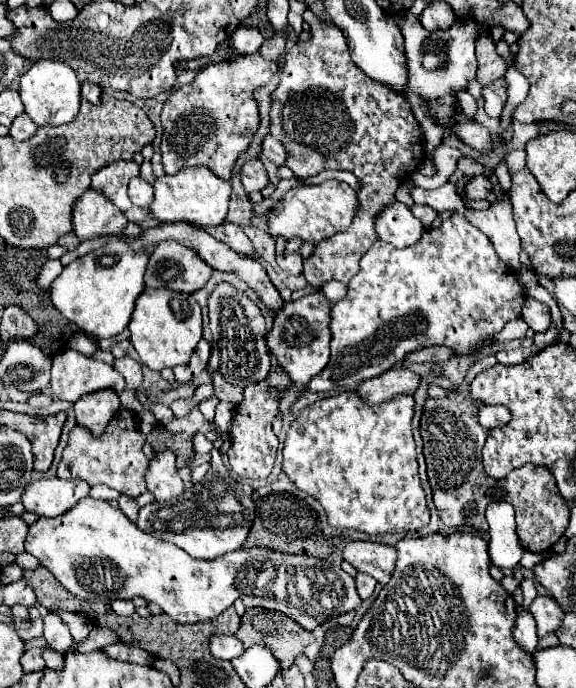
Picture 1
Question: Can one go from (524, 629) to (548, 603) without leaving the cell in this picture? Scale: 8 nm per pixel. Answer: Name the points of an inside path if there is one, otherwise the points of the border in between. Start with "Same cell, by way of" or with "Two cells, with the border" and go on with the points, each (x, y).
Two cells, with the border (529, 607), (531, 609), (532, 615), (534, 615), (536, 620), (539, 638)

